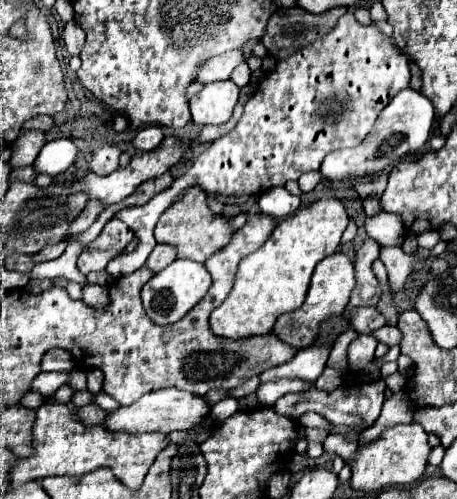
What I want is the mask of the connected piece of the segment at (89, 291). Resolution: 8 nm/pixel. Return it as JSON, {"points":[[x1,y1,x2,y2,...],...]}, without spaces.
{"points":[[87,284,85,288,83,288,83,302,85,304,89,304,89,306,93,306,93,308,99,308,99,310,103,310,107,304,109,304,109,294,107,294,109,290,107,288,103,288,103,286,95,286,95,284]]}

